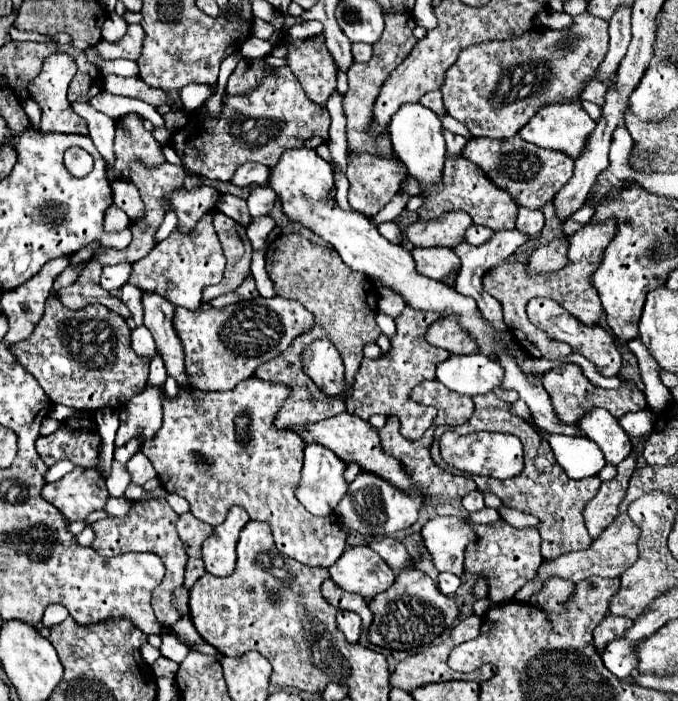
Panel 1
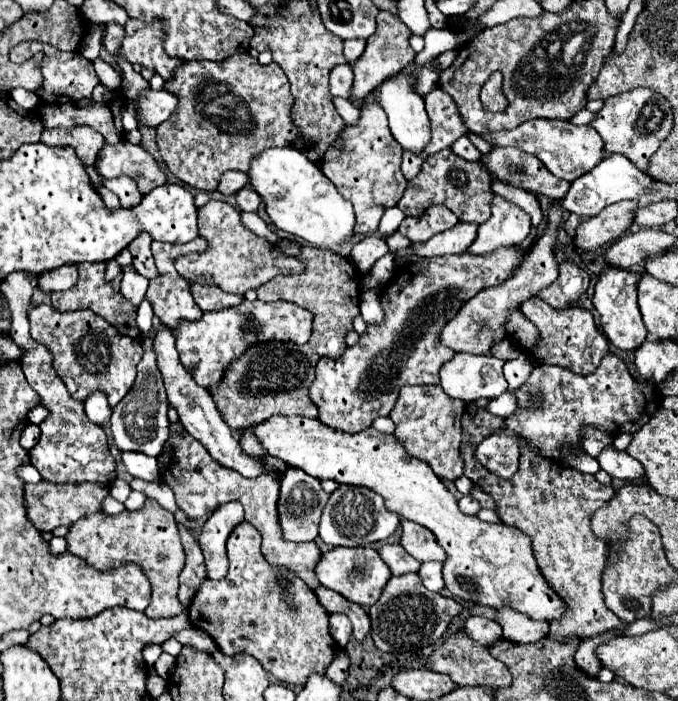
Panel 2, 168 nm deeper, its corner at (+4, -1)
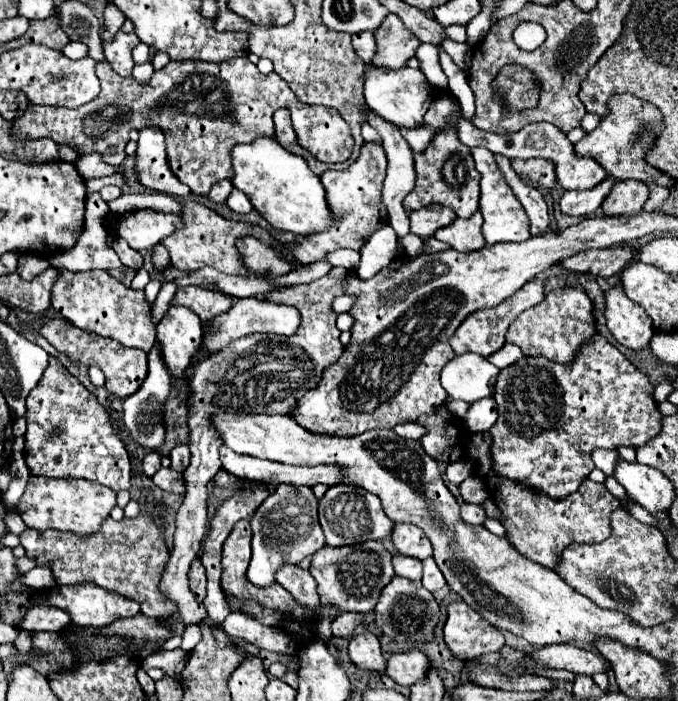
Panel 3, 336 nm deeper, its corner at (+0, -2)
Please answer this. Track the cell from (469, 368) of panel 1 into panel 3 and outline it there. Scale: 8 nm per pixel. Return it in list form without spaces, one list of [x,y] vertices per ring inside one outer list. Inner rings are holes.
[[[465,353],[449,361],[441,371],[441,383],[449,399],[475,403],[491,397],[499,369],[477,353]]]

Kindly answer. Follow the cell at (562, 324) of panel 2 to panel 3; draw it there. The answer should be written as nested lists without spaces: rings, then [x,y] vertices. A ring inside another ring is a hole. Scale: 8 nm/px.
[[[567,287],[549,293],[537,307],[523,311],[523,315],[519,315],[511,323],[507,341],[519,345],[525,355],[547,357],[549,361],[569,365],[575,361],[579,349],[587,345],[595,333],[597,331],[595,331],[591,299],[585,295],[581,287]]]

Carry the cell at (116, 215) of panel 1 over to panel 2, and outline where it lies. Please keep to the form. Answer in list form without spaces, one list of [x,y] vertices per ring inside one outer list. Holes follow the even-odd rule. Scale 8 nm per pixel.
[[[99,188],[97,192],[99,192],[99,196],[103,198],[103,202],[105,202],[105,206],[107,206],[107,208],[111,208],[111,210],[121,208],[117,194],[113,194],[113,192],[111,192],[111,190],[107,190],[107,188]]]

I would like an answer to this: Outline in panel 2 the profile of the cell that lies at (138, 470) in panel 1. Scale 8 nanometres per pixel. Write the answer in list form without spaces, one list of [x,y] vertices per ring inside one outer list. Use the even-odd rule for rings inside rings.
[[[123,452],[121,456],[123,456],[123,464],[131,476],[147,480],[147,482],[159,480],[157,458],[151,458],[147,454],[129,454],[129,452]]]

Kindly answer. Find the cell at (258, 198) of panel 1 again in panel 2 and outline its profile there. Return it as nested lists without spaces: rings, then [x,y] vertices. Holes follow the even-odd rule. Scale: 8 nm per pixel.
[[[245,186],[243,190],[239,190],[235,194],[235,200],[237,200],[237,206],[241,212],[255,212],[261,204],[261,198],[255,194],[255,190],[251,186]]]

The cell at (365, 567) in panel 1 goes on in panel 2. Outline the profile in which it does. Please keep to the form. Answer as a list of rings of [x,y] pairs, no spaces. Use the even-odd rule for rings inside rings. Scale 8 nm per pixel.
[[[369,546],[333,548],[325,554],[321,554],[321,558],[315,566],[315,574],[317,574],[317,580],[321,586],[335,590],[343,598],[347,598],[349,602],[355,602],[359,606],[373,606],[379,600],[383,586],[391,578],[389,566],[381,560],[379,552]]]

